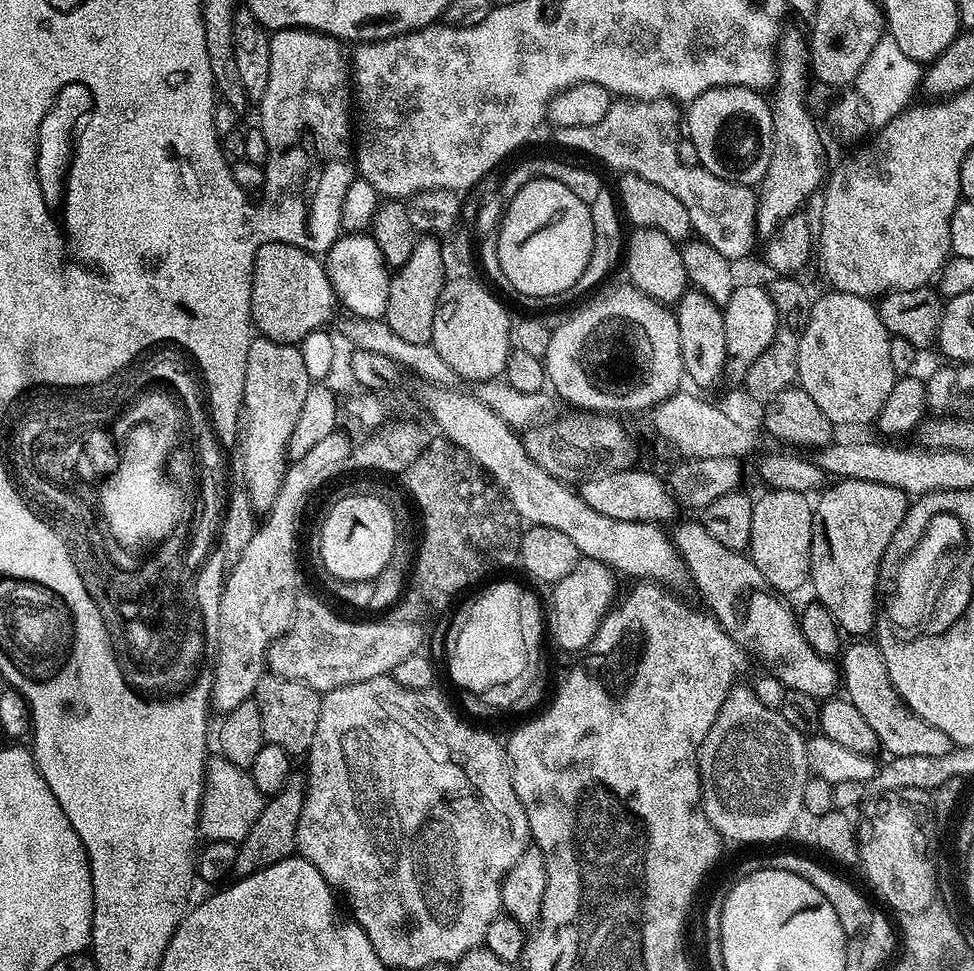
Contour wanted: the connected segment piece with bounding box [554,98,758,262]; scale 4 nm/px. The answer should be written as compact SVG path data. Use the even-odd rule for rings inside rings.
M627 98L617 99L606 110L606 118L595 126L574 126L573 128L556 128L556 140L564 148L573 148L576 152L585 152L612 168L617 168L617 173L638 174L646 178L646 182L654 182L654 186L662 186L686 206L686 214L690 214L693 233L699 239L706 241L718 254L733 262L744 259L758 242L756 235L756 197L758 195L755 187L730 182L726 178L718 178L718 174L710 174L705 168L695 164L682 162L678 158L678 150L682 139L682 112L678 109L677 101L670 99L662 100L630 100Z

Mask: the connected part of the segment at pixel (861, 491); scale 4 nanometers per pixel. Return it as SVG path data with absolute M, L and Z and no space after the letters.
M836 480L831 486L825 487L819 493L814 504L812 513L812 549L810 550L810 588L816 591L815 599L834 618L834 622L840 628L841 633L852 635L852 638L864 638L868 631L876 624L876 583L880 580L880 563L888 552L888 543L896 536L896 531L904 524L904 515L907 517L910 512L910 497L907 492L898 490L894 486L882 486L878 482L862 482L861 480Z

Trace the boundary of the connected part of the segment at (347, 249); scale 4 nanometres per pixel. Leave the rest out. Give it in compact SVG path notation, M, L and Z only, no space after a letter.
M364 232L341 235L326 253L324 261L337 301L350 309L351 315L366 320L383 319L392 272L371 235Z

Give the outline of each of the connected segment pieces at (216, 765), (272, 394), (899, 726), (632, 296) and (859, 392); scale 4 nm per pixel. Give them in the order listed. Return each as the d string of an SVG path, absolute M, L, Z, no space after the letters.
M212 754L208 757L208 765L204 771L204 793L200 803L199 835L205 841L217 840L239 845L241 840L250 834L250 826L258 822L258 814L262 814L266 803L263 792L254 786L251 771L242 766L234 766L225 756Z
M257 335L250 342L242 409L246 419L242 424L238 453L240 452L240 468L244 471L243 487L257 513L265 514L271 510L279 487L282 486L284 472L290 463L290 433L294 431L294 422L298 422L302 402L306 402L306 394L313 383L297 345L274 342L262 335Z
M852 642L842 652L842 692L852 703L854 710L862 714L862 719L869 724L870 730L878 734L878 742L889 757L907 758L915 755L941 755L953 748L950 738L938 730L938 726L930 726L918 714L914 714L904 705L904 699L896 693L890 682L890 674L886 670L886 658L883 647L878 643Z
M625 284L622 288L616 288L608 295L602 294L598 298L585 301L586 303L578 312L574 313L568 320L564 320L560 325L552 328L552 337L550 338L550 350L546 350L543 356L544 368L548 372L548 384L554 389L555 395L561 401L564 400L576 410L587 410L592 414L620 414L618 412L640 412L651 410L657 404L662 403L667 396L681 387L680 382L684 380L684 362L681 354L681 338L678 333L678 324L675 313L665 305L652 300L649 296L638 291L630 284Z
M828 290L825 296L817 295L806 326L800 333L796 371L799 387L804 388L814 402L818 402L818 410L830 418L832 425L871 425L880 415L886 398L890 398L890 390L898 379L894 366L890 366L891 341L886 326L882 326L880 309L869 297L835 290Z

